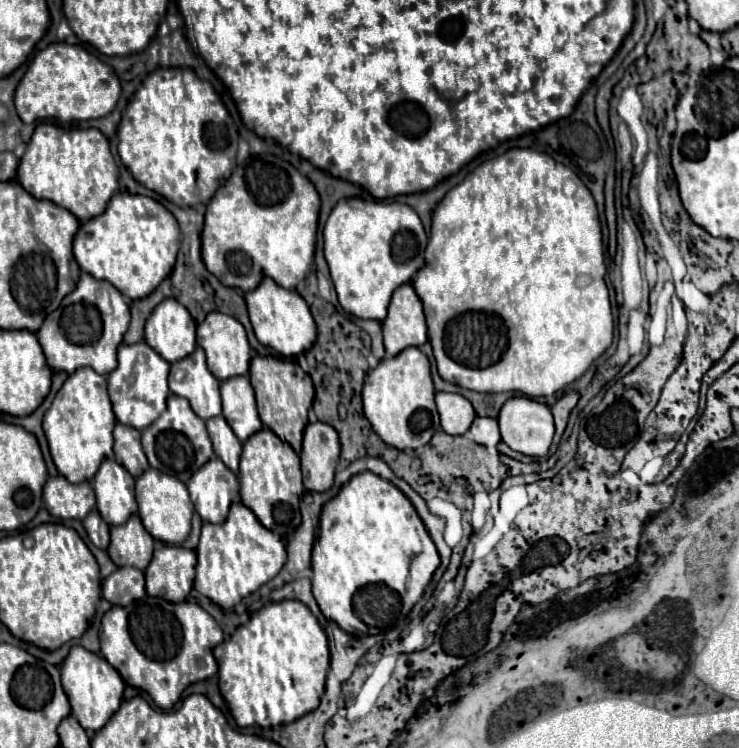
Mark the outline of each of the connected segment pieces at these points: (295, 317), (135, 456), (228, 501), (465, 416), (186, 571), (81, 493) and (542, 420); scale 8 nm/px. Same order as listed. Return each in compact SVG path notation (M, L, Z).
M262 278L254 290L244 294L244 300L248 304L250 322L260 344L270 346L282 356L290 358L308 350L308 344L316 340L316 324L308 312L308 304L304 304L304 298L296 290L280 288L272 278Z
M116 424L114 428L114 456L136 478L148 468L146 454L140 444L140 432L132 426Z
M220 458L208 460L194 472L186 486L190 500L204 522L224 522L228 508L240 500L238 478Z
M438 392L436 406L444 432L452 436L464 434L476 416L476 412L472 412L472 404L468 404L468 400L460 394Z
M158 544L156 552L144 570L146 592L172 602L184 602L196 578L196 552L174 546Z
M52 476L44 484L44 504L56 518L82 520L96 506L96 498L90 482L72 484L64 476Z
M526 396L508 398L504 402L504 408L500 410L498 424L500 424L502 440L516 452L522 452L528 456L544 456L552 444L552 436L554 436L552 412L546 404L540 404L532 398L526 398Z

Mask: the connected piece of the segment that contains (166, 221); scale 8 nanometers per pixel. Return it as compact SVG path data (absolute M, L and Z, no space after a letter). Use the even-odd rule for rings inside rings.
M116 192L106 210L80 224L74 238L74 256L80 268L96 280L106 280L124 296L148 296L170 272L180 246L176 218L154 198Z

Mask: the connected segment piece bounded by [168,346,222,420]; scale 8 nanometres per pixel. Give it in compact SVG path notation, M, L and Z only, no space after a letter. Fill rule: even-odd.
M196 346L190 356L170 365L168 386L170 392L186 398L200 418L208 420L222 414L222 402L218 392L220 382L208 370L206 356L200 346Z

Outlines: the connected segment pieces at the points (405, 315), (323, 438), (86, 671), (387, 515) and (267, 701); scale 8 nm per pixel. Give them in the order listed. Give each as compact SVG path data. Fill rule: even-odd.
M402 284L392 294L388 316L382 320L382 332L388 358L428 340L422 302L412 284Z
M312 422L304 430L302 476L306 490L324 492L334 482L334 470L340 456L338 432L324 422Z
M72 646L70 654L66 656L62 670L62 688L70 700L72 714L80 720L84 730L100 730L110 716L120 708L124 680L122 676L104 660L104 656L94 654L82 646Z
M360 472L356 476L352 476L352 480L348 480L340 492L328 500L324 506L322 506L322 512L320 512L320 530L318 530L318 538L314 542L314 550L312 550L312 594L316 598L316 602L320 604L320 610L322 614L328 618L328 620L334 620L344 632L348 634L354 634L354 636L366 636L366 634L380 634L380 632L388 632L392 630L394 626L398 626L406 616L408 612L412 610L412 606L418 602L418 598L422 596L424 588L430 584L432 580L432 574L434 570L440 566L440 554L432 542L432 538L428 536L428 530L424 528L424 522L420 520L414 504L404 496L404 492L400 492L392 482L372 474L372 472Z
M282 600L282 602L272 602L264 608L260 608L257 612L253 613L250 620L242 626L236 628L236 632L224 640L222 644L218 644L214 648L214 658L218 662L218 686L220 686L220 692L224 696L224 700L228 702L230 706L230 712L234 716L234 720L238 722L238 726L262 726L262 728L268 728L268 726L278 726L278 724L288 724L288 722L294 722L296 718L312 712L318 708L320 704L320 696L324 694L324 680L326 680L326 672L328 672L328 666L330 666L330 650L328 650L328 638L322 630L322 626L318 624L318 620L314 618L314 614L308 610L308 606L304 606L302 602L298 600Z

